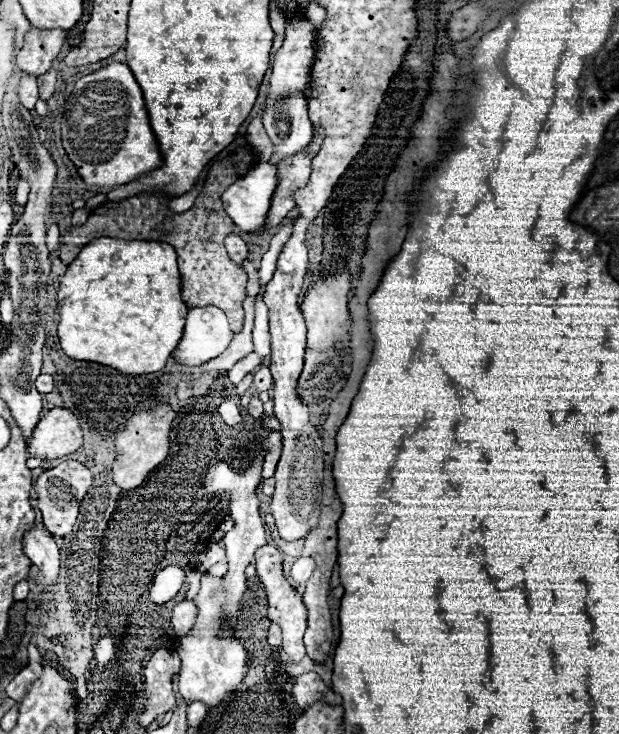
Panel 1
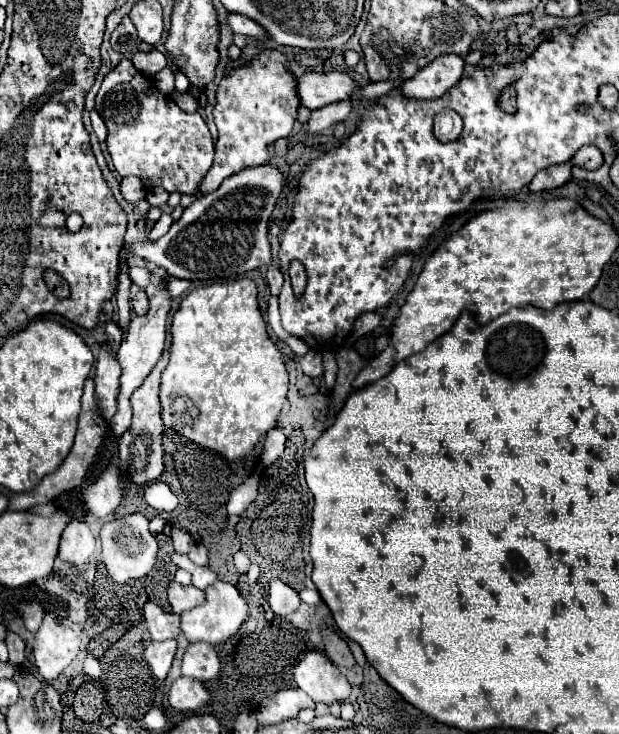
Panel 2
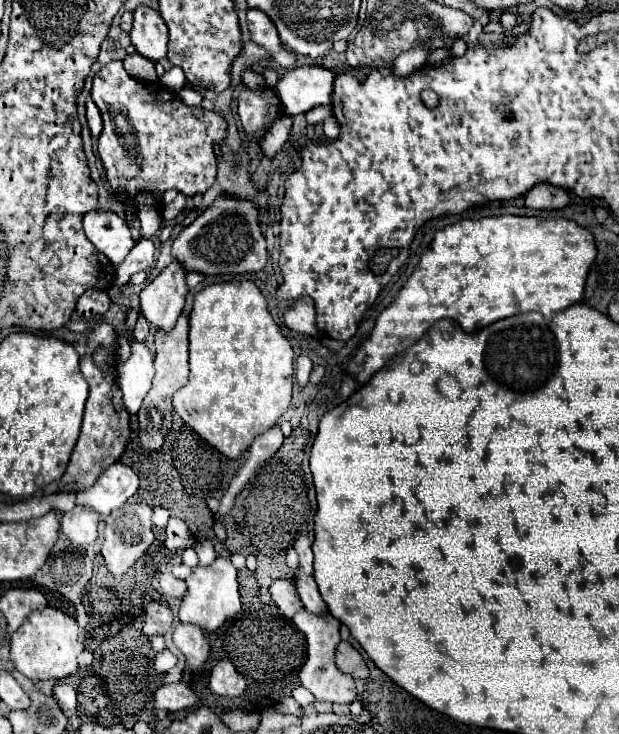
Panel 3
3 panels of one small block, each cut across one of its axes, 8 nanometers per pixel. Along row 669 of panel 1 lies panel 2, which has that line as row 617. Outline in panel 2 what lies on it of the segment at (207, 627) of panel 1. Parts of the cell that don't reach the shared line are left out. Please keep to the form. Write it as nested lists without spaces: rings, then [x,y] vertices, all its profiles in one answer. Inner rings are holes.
[[[216,580],[210,588],[206,588],[206,602],[202,606],[196,606],[196,608],[180,614],[182,632],[188,642],[208,642],[212,646],[224,644],[228,638],[232,638],[240,630],[240,626],[244,622],[244,612],[248,614],[248,606],[242,600],[242,596],[238,594],[238,590],[228,582]]]

